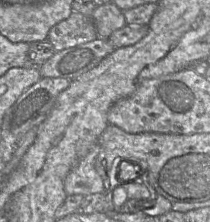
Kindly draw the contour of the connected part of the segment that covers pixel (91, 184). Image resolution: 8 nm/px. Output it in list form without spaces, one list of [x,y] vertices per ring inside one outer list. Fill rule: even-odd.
[[[98,141],[69,172],[64,181],[64,190],[67,196],[78,194],[86,196],[105,192],[103,180],[95,168],[99,152]]]

